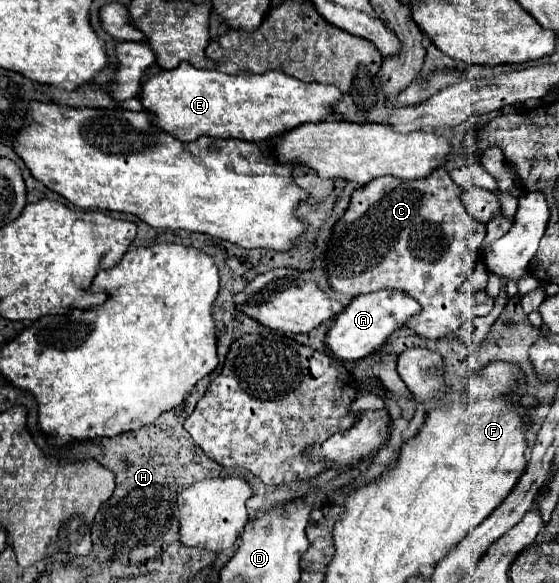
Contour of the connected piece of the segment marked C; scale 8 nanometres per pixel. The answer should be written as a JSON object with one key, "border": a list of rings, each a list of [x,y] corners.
{"border":[[[449,175],[403,181],[377,177],[351,195],[343,217],[333,225],[325,253],[325,271],[333,291],[357,297],[379,289],[401,289],[419,301],[421,311],[405,327],[425,339],[455,333],[465,321],[487,315],[493,299],[483,291],[465,295],[459,287],[467,281],[479,259],[485,227],[457,201],[457,185]]]}

